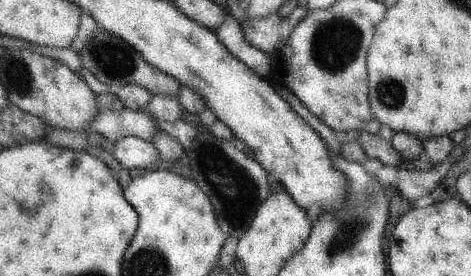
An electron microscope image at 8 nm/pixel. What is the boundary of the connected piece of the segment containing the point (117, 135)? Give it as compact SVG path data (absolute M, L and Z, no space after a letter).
M126 108L121 111L99 110L95 121L91 123L91 130L99 132L116 143L129 136L152 142L161 132L156 119L153 119L150 114Z

